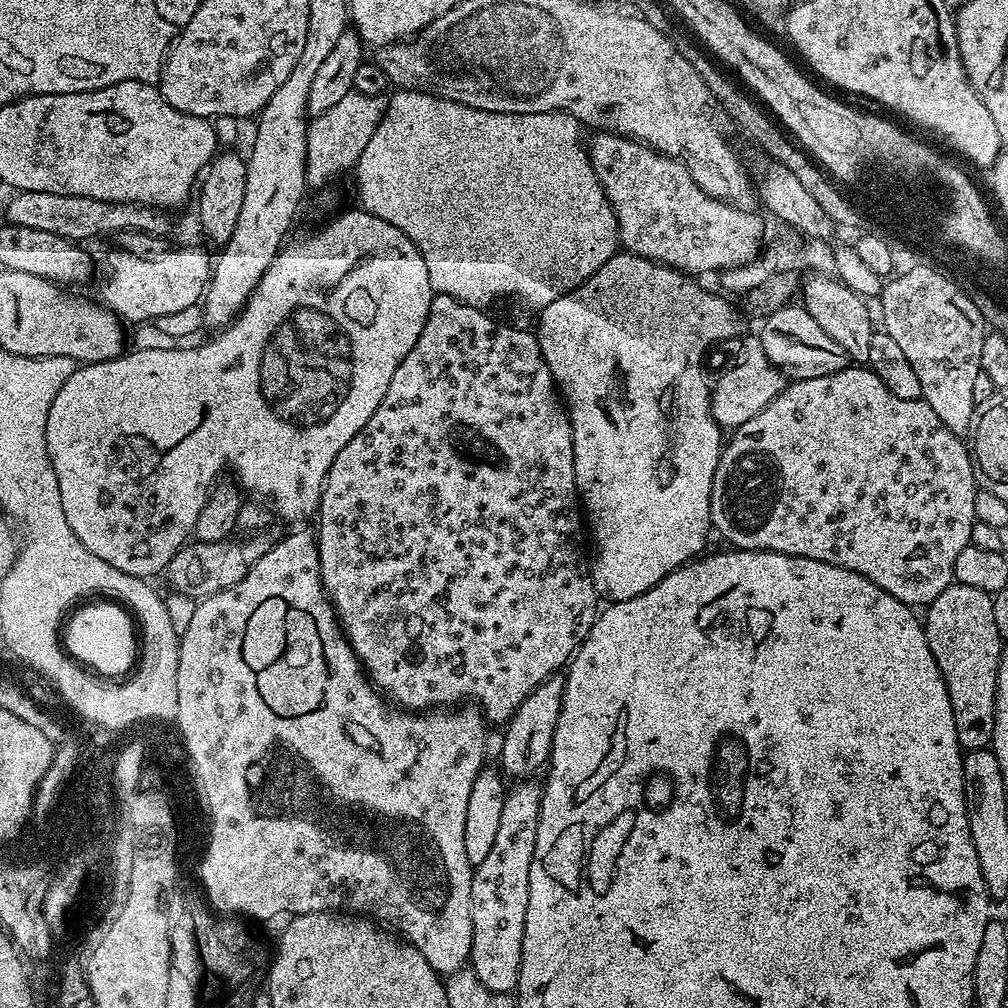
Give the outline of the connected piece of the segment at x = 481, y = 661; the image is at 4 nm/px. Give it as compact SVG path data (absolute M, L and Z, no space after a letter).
M433 295L430 314L426 318L426 326L422 326L422 334L418 334L418 342L414 342L414 350L402 358L398 370L394 370L394 378L390 378L390 386L386 389L386 398L378 402L378 410L370 414L370 422L338 450L338 458L330 466L328 476L324 479L324 487L320 490L320 529L315 529L316 549L318 550L318 562L320 563L320 586L324 589L325 596L332 601L336 609L336 618L340 627L344 629L344 636L352 652L360 659L360 666L368 673L369 680L393 705L404 710L440 710L445 706L460 706L465 702L471 702L479 707L485 721L492 720L499 726L507 725L511 716L516 713L518 706L527 698L543 680L549 676L557 675L576 655L576 650L590 634L598 615L598 597L596 587L592 581L589 557L584 557L580 547L586 544L586 520L582 515L582 501L580 493L576 491L576 475L574 474L574 438L572 437L572 423L568 417L567 407L562 403L562 397L552 380L550 366L546 366L546 358L542 358L542 350L538 346L535 335L524 328L511 328L508 324L499 324L496 320L488 317L489 313L482 308L475 308L469 304L458 302L449 296Z

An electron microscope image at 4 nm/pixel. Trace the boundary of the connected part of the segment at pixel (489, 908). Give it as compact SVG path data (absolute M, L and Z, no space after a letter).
M520 782L507 789L502 818L498 821L498 835L494 846L481 864L475 865L470 890L470 918L472 919L472 954L470 971L491 992L515 993L522 966L522 934L526 930L526 906L530 902L530 862L534 862L534 846L538 838L541 785Z

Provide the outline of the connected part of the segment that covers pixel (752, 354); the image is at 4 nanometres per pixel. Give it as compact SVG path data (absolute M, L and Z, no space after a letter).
M752 334L744 344L744 353L711 385L712 417L724 430L734 430L742 426L742 422L750 422L754 414L778 398L786 383L784 376L785 373L772 364L770 358L766 358L766 350L762 350L759 335Z

